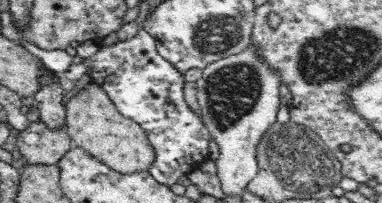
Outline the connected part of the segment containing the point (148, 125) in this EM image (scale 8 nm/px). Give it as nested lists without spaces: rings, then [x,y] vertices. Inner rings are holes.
[[[145,29],[137,32],[137,35],[129,41],[119,41],[114,46],[99,48],[99,51],[90,59],[86,59],[83,64],[71,64],[64,72],[67,79],[77,81],[86,71],[86,66],[94,68],[91,74],[91,81],[101,86],[105,93],[113,100],[116,108],[129,120],[136,121],[145,131],[148,140],[155,148],[155,163],[151,165],[150,174],[157,183],[171,187],[177,183],[179,177],[183,177],[187,172],[197,169],[207,159],[209,151],[210,131],[206,125],[193,114],[183,98],[184,78],[181,70],[167,61],[158,51],[155,38]]]

